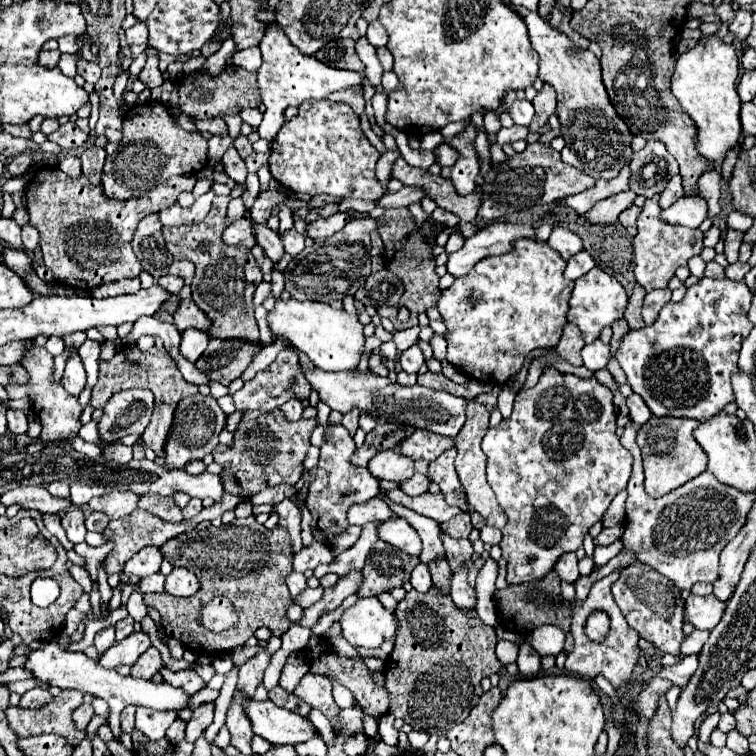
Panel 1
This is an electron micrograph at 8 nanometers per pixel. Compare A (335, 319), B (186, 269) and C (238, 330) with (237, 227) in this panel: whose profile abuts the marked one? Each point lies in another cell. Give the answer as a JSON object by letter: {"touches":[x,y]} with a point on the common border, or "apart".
{"A":"apart","B":"apart","C":{"touches":[233,244]}}

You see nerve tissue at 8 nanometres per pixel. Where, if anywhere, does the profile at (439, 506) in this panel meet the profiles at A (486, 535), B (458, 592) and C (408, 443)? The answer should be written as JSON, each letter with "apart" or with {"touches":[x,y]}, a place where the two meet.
{"A":"apart","B":"apart","C":"apart"}

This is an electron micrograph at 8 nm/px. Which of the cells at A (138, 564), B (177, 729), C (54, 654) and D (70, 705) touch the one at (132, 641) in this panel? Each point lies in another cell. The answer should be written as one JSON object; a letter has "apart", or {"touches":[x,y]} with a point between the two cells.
{"A":"apart","B":"apart","C":{"touches":[103,666]},"D":"apart"}

